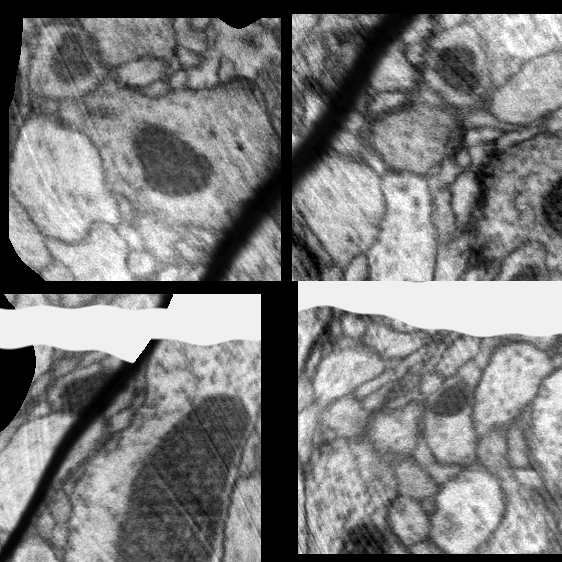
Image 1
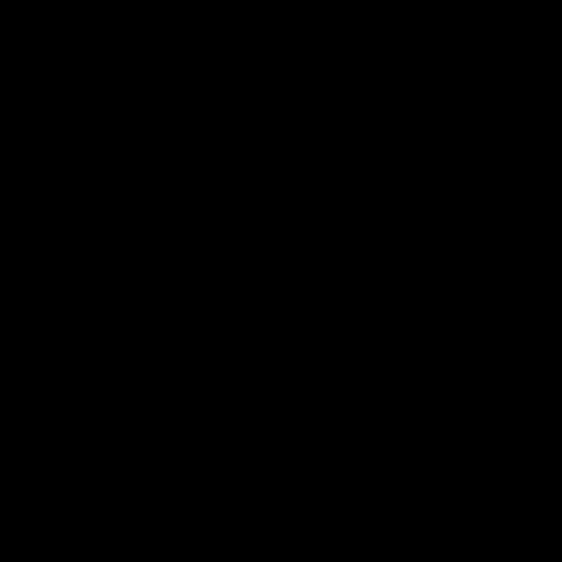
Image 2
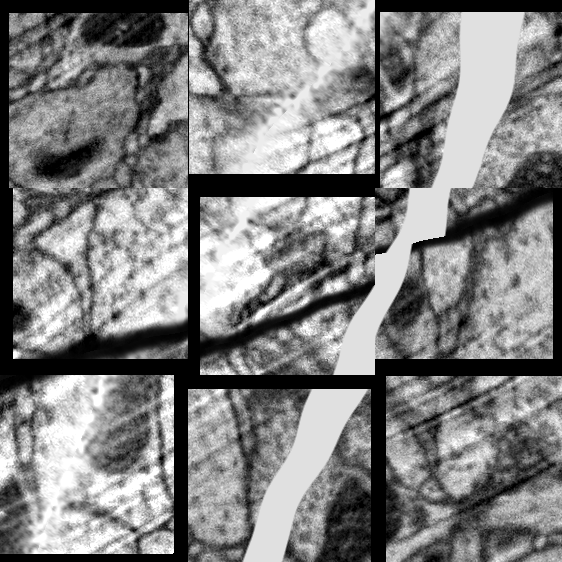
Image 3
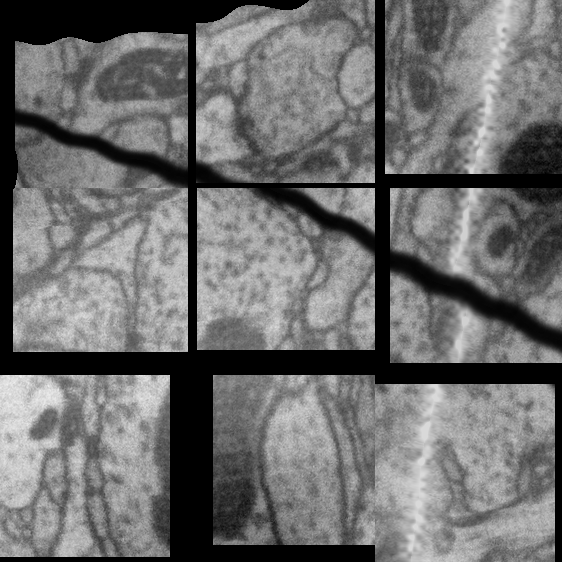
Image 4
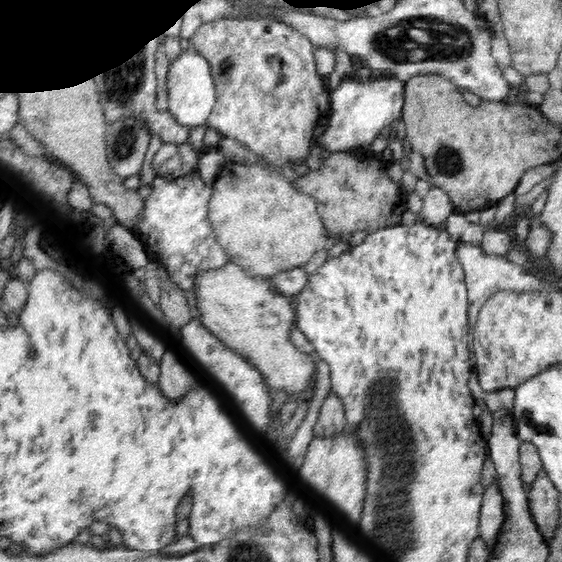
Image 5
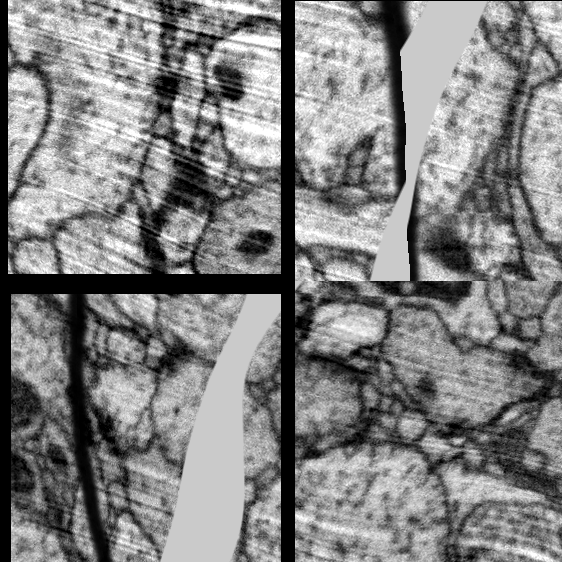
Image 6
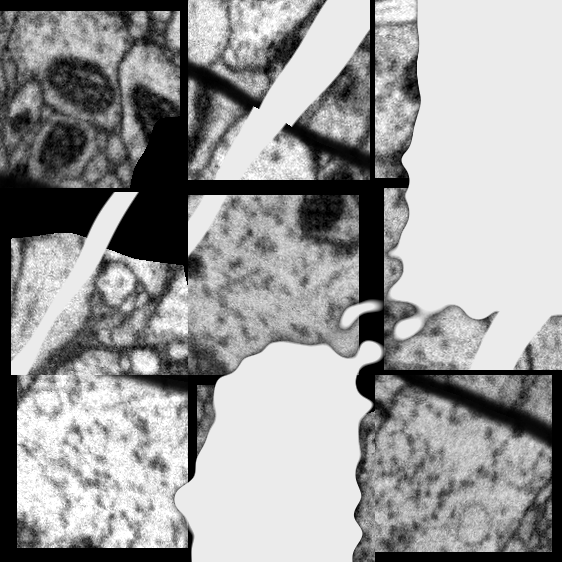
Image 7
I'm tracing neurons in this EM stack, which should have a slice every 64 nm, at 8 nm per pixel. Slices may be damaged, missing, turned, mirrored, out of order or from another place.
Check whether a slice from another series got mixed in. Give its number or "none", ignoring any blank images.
none

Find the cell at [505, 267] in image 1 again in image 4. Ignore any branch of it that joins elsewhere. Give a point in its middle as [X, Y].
[494, 248]

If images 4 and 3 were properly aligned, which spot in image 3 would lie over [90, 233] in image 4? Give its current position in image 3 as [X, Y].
[37, 212]

